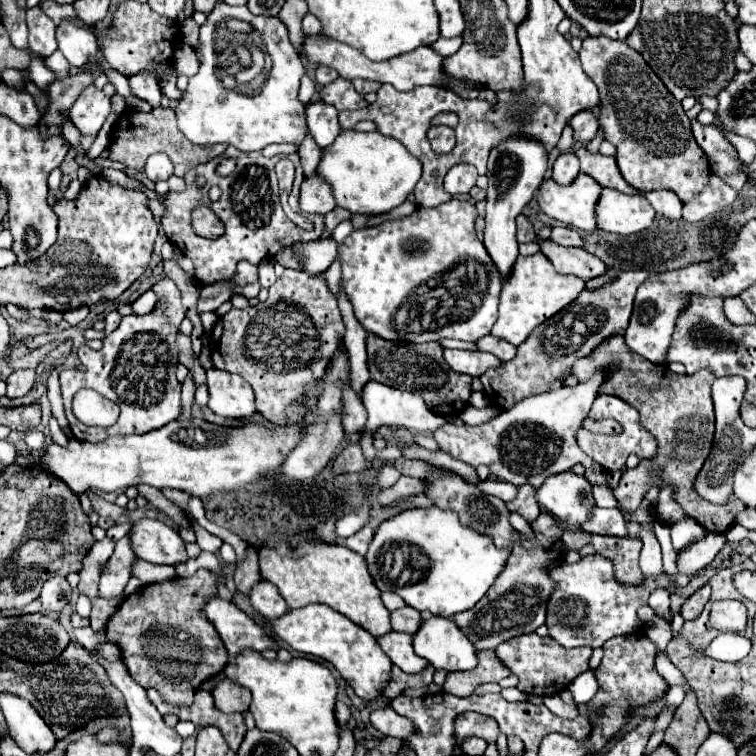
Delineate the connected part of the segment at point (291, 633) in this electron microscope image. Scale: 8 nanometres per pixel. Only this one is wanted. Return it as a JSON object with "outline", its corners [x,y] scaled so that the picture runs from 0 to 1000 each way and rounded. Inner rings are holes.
{"outline":[[[411,798],[401,806],[382,808],[361,821],[361,832],[366,843],[377,848],[388,861],[417,866],[427,874],[435,874],[451,890],[451,896],[467,909],[470,919],[483,927],[501,922],[512,909],[512,903],[517,901],[520,877],[504,861],[499,845],[488,840],[480,829],[470,827],[464,819],[454,816],[451,811],[440,808],[433,800]]]}

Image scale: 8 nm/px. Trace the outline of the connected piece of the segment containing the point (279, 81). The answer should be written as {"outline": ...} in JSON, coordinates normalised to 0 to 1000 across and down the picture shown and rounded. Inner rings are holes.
{"outline":[[[290,1],[284,12],[274,20],[271,33],[266,36],[263,62],[258,65],[263,75],[263,97],[250,102],[247,120],[237,134],[234,149],[234,168],[237,173],[258,192],[282,192],[282,189],[300,189],[313,194],[316,200],[345,200],[358,189],[390,189],[396,192],[403,184],[406,163],[403,163],[403,139],[393,131],[396,107],[403,99],[403,89],[398,75],[382,57],[380,36],[366,22],[348,22],[335,20],[327,9],[306,9]],[[298,25],[316,25],[327,28],[340,38],[353,60],[353,70],[361,78],[361,89],[343,126],[316,126],[311,120],[295,118],[292,104],[286,99],[287,67],[282,60],[282,44]]]}

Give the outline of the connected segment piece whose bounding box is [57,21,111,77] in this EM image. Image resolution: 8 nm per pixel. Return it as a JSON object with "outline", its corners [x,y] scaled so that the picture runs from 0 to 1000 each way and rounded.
{"outline":[[[86,28],[75,36],[75,57],[78,67],[86,73],[86,78],[94,83],[94,89],[104,94],[134,94],[144,102],[147,91],[139,91],[128,73],[128,54],[126,46],[118,44],[110,36],[97,33],[94,28]]]}

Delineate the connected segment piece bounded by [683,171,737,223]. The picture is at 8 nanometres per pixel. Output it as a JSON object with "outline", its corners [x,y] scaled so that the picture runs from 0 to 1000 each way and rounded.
{"outline":[[[938,226],[935,247],[930,247],[930,253],[925,253],[925,258],[919,258],[919,263],[914,263],[903,271],[903,290],[911,295],[922,295],[922,292],[964,274],[972,266],[972,261],[975,261],[975,253],[967,250],[956,237],[951,237],[951,231]]]}

